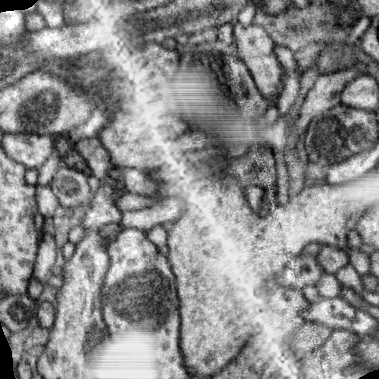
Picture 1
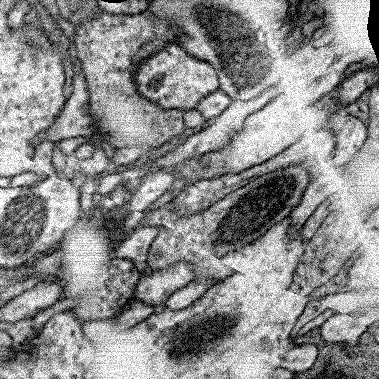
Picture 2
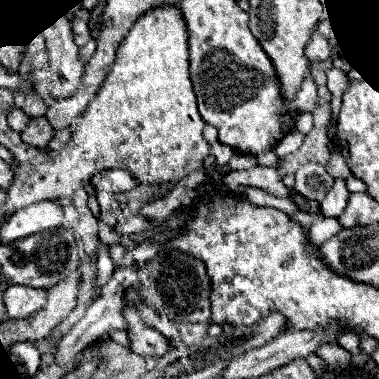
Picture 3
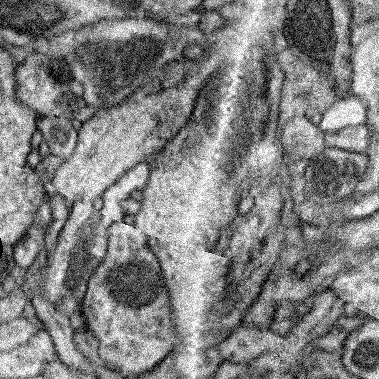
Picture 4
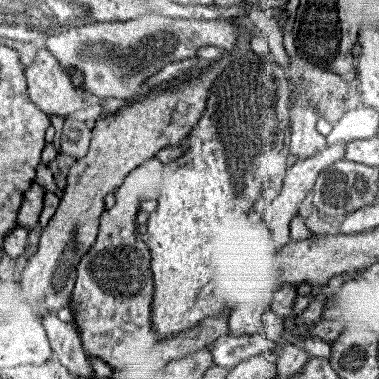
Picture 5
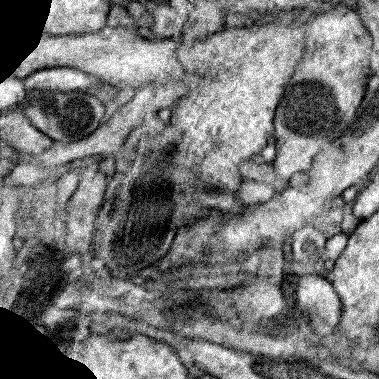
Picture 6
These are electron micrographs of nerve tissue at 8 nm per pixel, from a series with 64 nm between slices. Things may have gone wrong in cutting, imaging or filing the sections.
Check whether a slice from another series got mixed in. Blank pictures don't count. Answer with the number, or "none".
2

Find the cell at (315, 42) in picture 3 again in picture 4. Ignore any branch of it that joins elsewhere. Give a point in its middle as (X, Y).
(29, 246)

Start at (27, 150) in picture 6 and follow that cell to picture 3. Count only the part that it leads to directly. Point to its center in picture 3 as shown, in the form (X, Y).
(21, 301)

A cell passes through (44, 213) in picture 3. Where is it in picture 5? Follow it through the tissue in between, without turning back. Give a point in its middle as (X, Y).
(370, 218)

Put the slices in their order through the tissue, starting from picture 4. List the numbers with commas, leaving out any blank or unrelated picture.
4, 5, 6, 1, 3

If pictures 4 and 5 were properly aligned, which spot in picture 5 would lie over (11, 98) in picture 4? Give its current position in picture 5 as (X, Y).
(24, 95)

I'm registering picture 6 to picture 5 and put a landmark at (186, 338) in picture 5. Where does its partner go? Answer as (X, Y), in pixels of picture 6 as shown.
(265, 24)

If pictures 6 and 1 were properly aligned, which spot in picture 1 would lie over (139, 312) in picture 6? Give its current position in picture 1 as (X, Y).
(162, 15)

